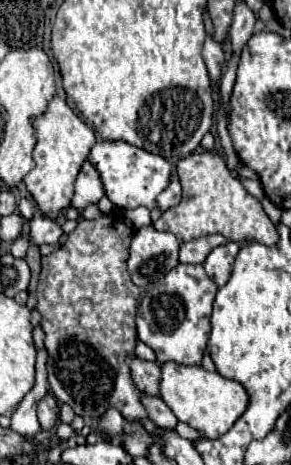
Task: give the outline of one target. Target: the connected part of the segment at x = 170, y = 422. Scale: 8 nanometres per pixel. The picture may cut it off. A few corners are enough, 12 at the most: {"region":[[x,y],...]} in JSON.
{"region":[[143,394],[149,418],[163,430],[175,430],[177,418],[161,398]]}

